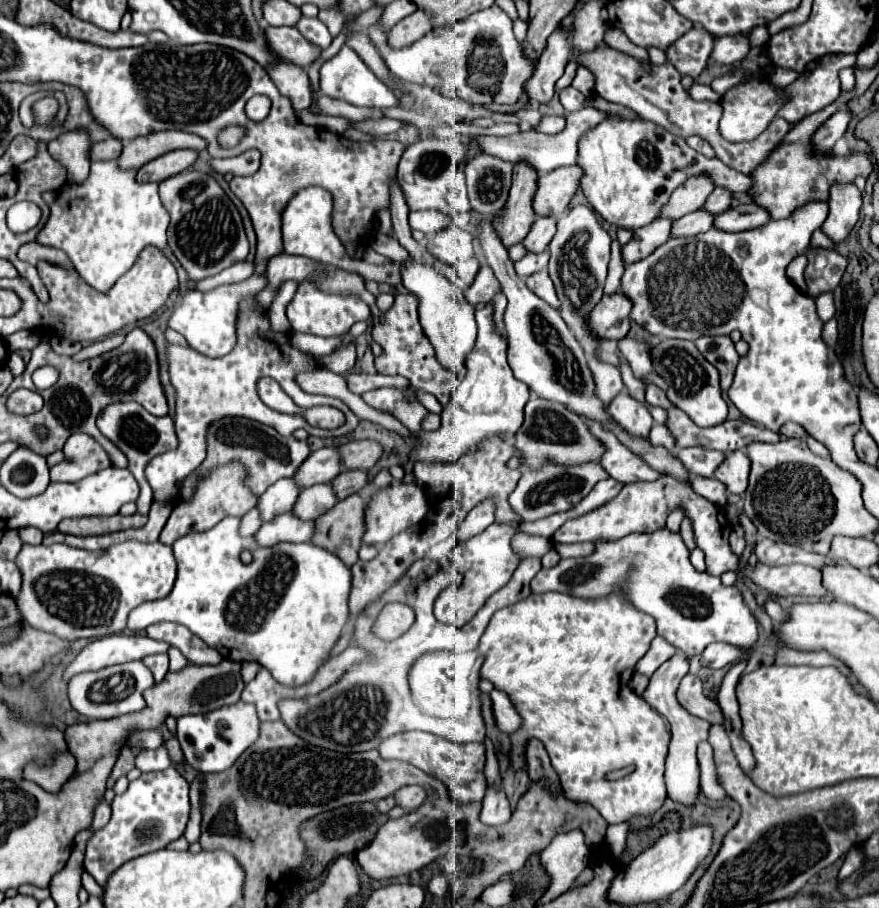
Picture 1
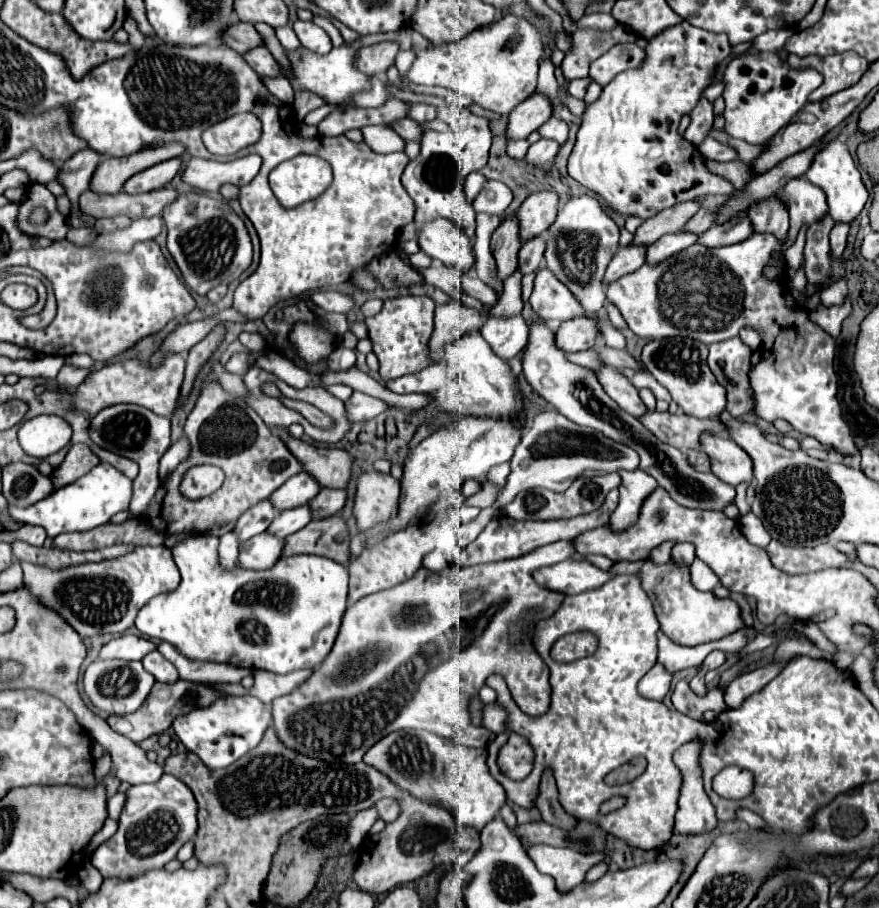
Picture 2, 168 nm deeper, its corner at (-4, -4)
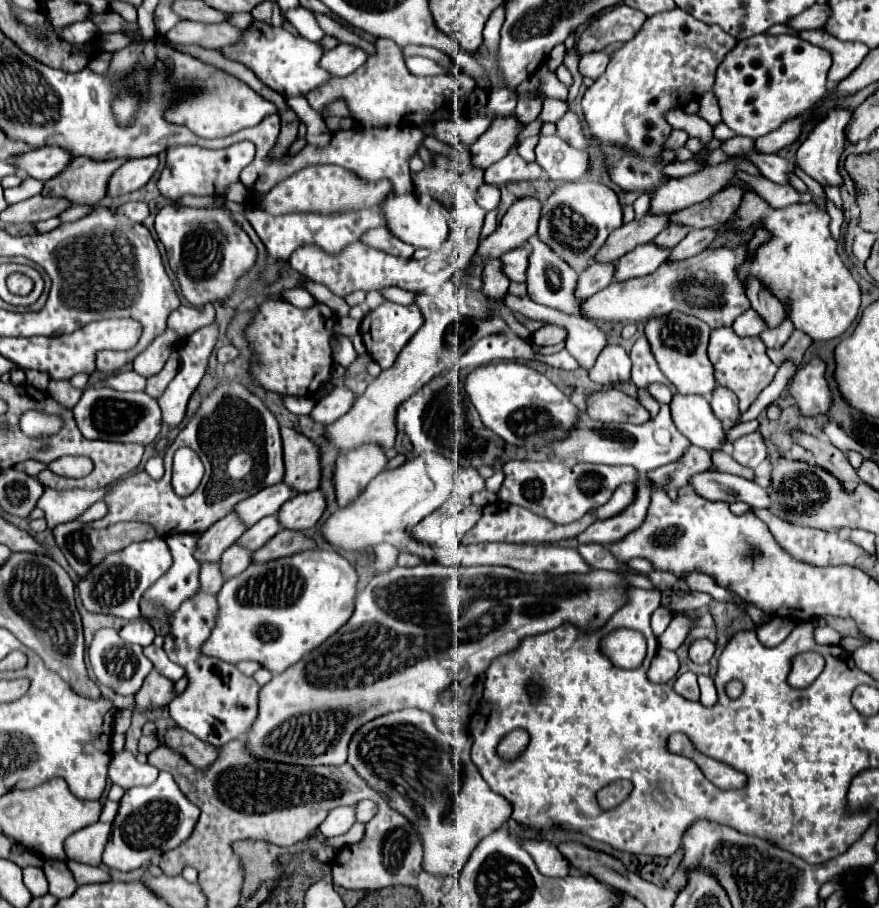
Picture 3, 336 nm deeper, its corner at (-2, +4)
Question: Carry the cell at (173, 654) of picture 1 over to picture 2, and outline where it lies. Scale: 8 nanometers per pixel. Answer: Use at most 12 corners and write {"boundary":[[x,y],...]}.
{"boundary":[[173,644],[157,650],[193,682],[239,684],[251,670],[183,656]]}

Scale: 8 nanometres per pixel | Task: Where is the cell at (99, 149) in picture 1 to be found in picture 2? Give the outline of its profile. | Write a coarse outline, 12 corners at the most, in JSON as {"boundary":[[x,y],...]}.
{"boundary":[[79,150],[59,172],[59,182],[75,208],[101,154]]}

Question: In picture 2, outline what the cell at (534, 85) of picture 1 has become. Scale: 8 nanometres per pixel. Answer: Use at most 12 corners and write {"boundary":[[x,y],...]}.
{"boundary":[[543,92],[525,98],[511,114],[507,138],[525,140],[553,116]]}

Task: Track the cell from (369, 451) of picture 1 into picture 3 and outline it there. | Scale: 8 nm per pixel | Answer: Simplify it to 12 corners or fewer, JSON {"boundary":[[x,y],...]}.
{"boundary":[[281,428],[283,482],[297,494],[317,490],[317,446]]}

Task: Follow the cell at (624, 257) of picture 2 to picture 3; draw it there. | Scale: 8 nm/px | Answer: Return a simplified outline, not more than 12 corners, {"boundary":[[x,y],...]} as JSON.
{"boundary":[[595,262],[579,274],[577,298],[613,282],[613,264]]}

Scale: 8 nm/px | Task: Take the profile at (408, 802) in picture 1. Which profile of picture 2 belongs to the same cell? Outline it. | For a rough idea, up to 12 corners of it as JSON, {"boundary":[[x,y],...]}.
{"boundary":[[383,798],[375,806],[385,822],[399,816],[399,800]]}

